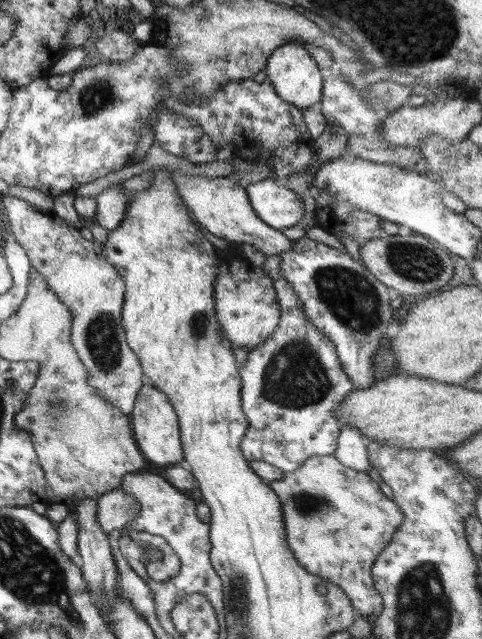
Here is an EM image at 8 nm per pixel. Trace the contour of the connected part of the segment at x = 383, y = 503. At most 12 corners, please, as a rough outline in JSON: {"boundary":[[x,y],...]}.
{"boundary":[[310,457],[268,484],[303,569],[382,613],[404,521],[367,472]]}

